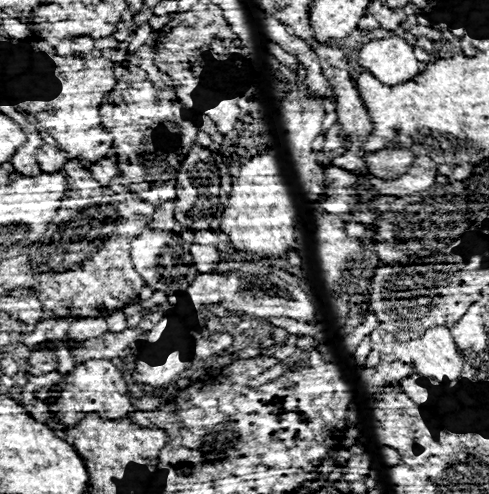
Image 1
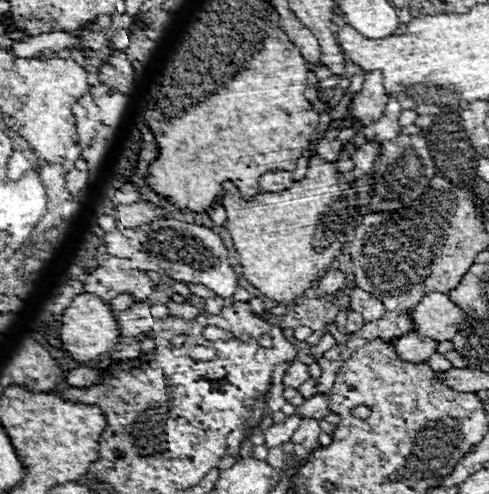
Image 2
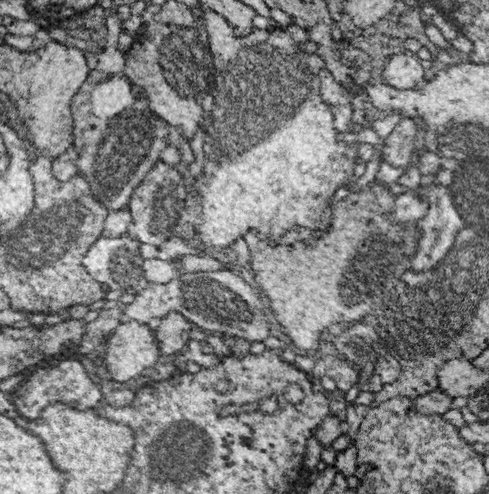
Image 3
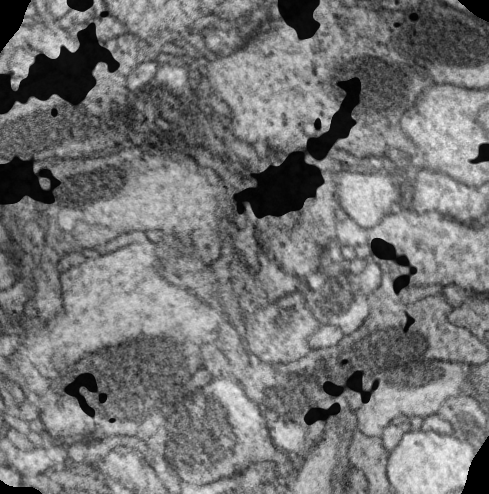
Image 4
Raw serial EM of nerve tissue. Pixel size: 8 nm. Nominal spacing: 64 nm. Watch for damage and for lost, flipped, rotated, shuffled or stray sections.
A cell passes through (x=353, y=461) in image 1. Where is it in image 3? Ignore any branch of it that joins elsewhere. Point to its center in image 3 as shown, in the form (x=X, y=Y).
(x=318, y=489)

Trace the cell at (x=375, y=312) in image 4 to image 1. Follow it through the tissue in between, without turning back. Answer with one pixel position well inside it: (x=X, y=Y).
(x=82, y=267)

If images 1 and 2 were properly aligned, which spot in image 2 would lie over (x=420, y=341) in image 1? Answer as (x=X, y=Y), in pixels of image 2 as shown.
(x=411, y=305)

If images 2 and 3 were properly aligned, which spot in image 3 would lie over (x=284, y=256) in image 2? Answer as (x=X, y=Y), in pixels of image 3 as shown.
(x=306, y=308)

